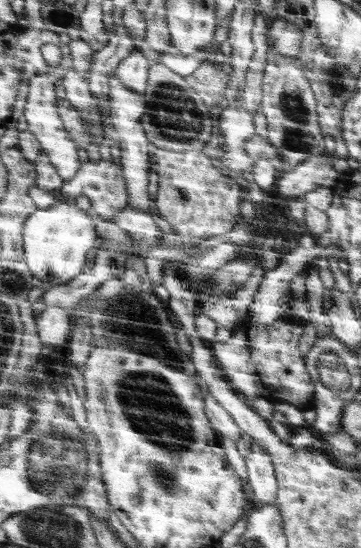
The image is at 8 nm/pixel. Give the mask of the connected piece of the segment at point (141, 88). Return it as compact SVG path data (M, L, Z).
M135 46L132 55L122 61L117 69L117 74L123 83L140 95L146 95L148 91L148 75L150 75L151 65L154 64L144 53L143 49Z

